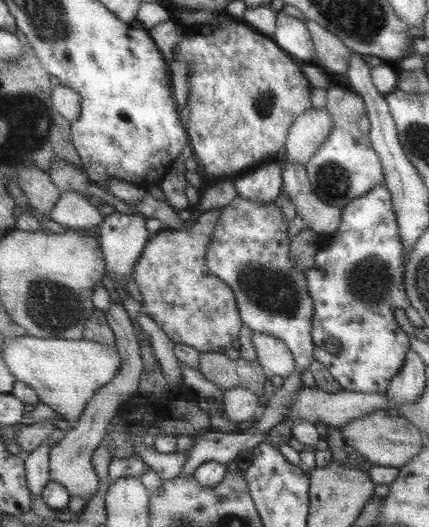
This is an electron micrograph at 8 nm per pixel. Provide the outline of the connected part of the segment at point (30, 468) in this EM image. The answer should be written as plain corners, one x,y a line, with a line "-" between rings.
60,428
51,432
50,439
30,454
25,454
25,469
27,485
32,496
41,496
44,487
50,482
49,473
50,450
65,438
65,432

